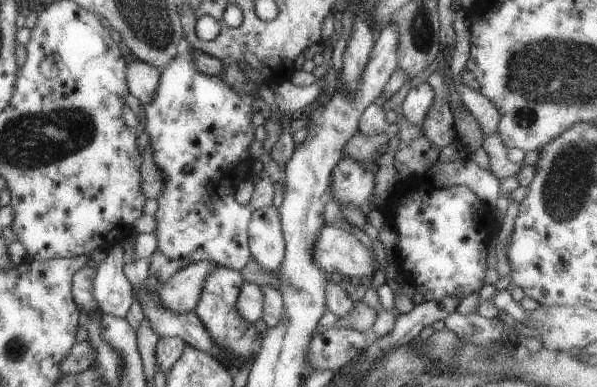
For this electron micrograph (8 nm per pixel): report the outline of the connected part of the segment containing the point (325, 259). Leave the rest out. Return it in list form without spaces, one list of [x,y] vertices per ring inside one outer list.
[[[326,224],[315,238],[312,254],[317,267],[327,273],[350,277],[375,274],[371,253],[357,236]]]

